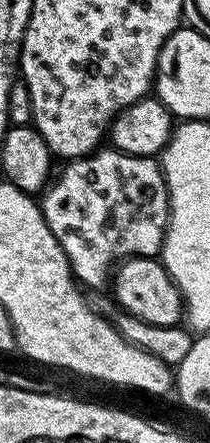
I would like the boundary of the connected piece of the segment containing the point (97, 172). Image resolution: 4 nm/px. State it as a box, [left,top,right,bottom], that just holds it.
[42,148,171,290]

